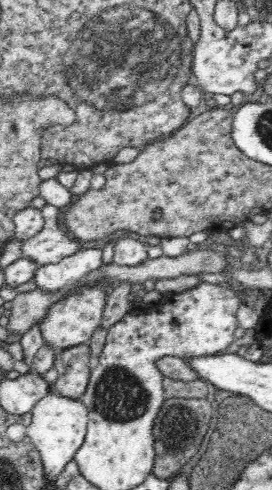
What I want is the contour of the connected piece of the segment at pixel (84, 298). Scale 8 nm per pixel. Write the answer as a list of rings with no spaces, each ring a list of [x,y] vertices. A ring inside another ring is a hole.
[[[92,286],[56,302],[38,323],[44,344],[48,344],[56,353],[77,345],[88,344],[94,330],[100,327],[106,297],[106,289],[102,286]]]

